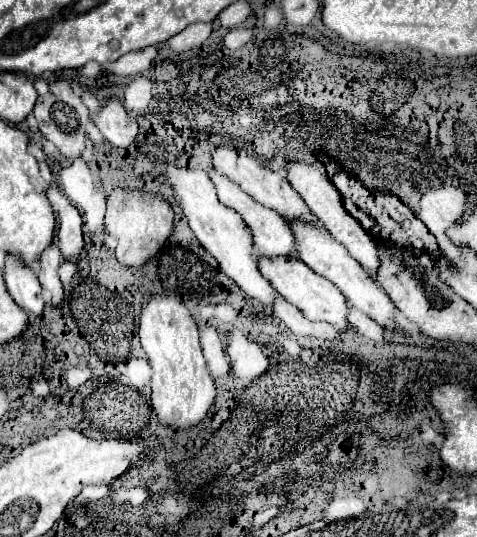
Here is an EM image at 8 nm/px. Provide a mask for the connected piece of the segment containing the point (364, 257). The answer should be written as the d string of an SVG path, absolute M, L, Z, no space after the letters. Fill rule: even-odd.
M290 162L288 164L288 182L292 184L292 188L304 198L304 202L308 204L308 208L322 220L322 224L326 226L326 230L344 244L346 250L358 250L358 252L348 252L352 258L356 258L360 262L360 266L368 272L370 278L376 278L378 268L380 268L380 258L376 254L376 242L370 236L370 232L366 232L362 228L362 224L352 218L348 214L348 210L344 208L342 196L338 192L338 188L332 184L332 180L328 178L326 170L322 170L320 166L310 166L304 162Z

